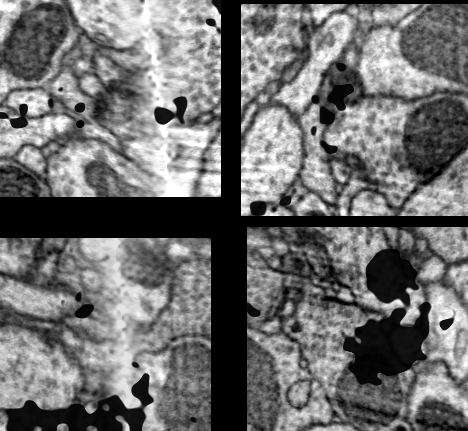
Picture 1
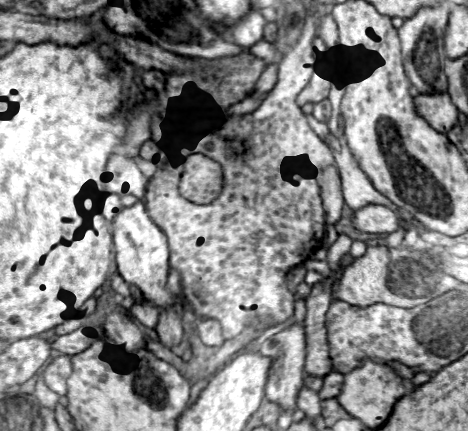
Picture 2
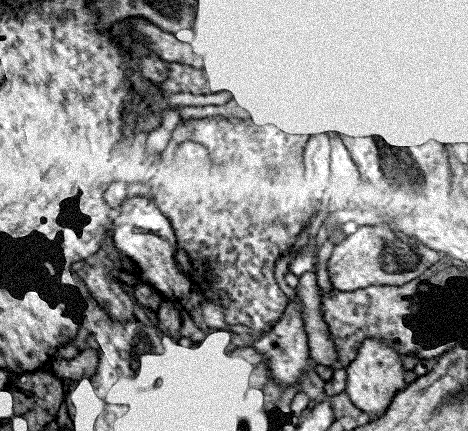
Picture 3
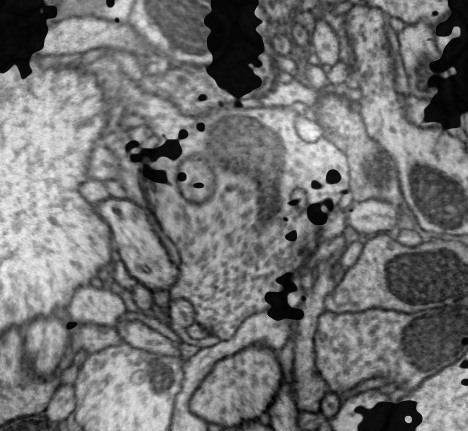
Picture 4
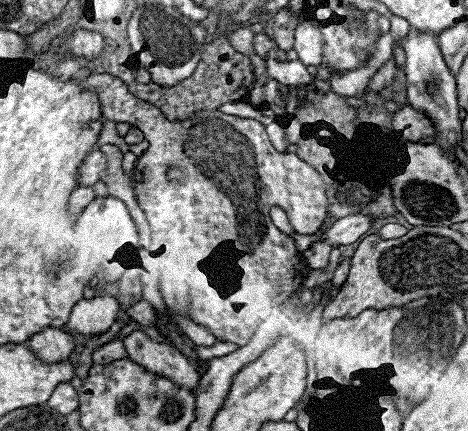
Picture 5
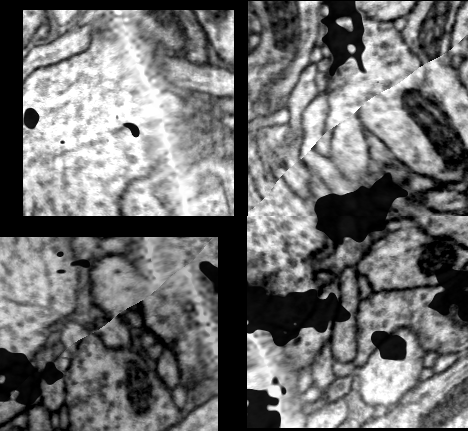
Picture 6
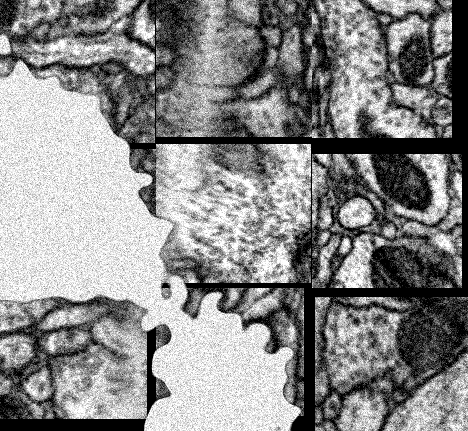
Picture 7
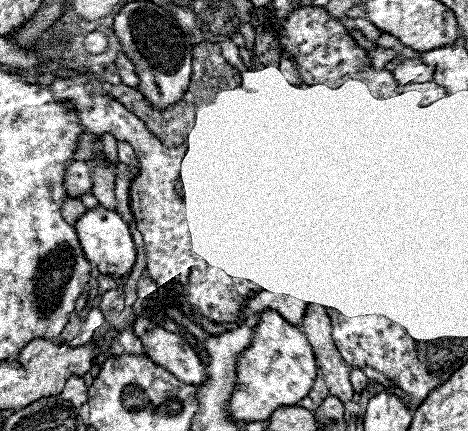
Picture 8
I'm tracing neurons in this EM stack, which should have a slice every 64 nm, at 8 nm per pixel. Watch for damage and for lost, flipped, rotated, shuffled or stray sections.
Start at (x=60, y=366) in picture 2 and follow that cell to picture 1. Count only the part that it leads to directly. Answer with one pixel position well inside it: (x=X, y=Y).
(x=31, y=157)

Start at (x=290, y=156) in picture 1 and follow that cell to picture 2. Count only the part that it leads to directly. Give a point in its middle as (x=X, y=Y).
(x=219, y=415)

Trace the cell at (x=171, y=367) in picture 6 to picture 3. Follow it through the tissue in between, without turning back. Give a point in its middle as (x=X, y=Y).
(x=170, y=315)

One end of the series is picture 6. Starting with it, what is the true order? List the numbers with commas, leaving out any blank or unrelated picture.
6, 3, 2, 7, 4, 5, 8, 1

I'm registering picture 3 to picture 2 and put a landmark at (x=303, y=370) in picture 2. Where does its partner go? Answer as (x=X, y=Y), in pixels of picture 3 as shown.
(x=310, y=364)

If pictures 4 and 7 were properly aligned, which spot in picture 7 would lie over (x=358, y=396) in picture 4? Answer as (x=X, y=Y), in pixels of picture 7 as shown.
(x=356, y=398)

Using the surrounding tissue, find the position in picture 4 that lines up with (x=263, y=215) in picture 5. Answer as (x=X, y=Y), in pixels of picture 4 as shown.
(x=283, y=197)

